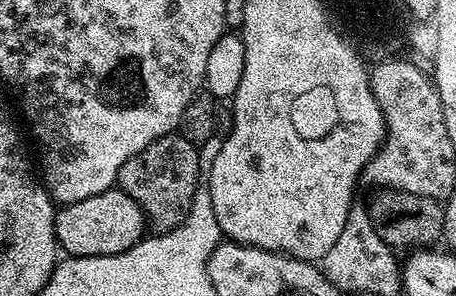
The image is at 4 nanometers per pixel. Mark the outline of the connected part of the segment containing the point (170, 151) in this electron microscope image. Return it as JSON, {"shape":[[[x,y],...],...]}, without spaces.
{"shape":[[[180,133],[164,135],[147,145],[147,149],[135,153],[135,157],[119,169],[116,186],[141,206],[148,226],[154,232],[175,229],[187,217],[195,189],[203,182],[203,163],[201,167],[201,155],[197,151],[200,151],[198,144]]]}

